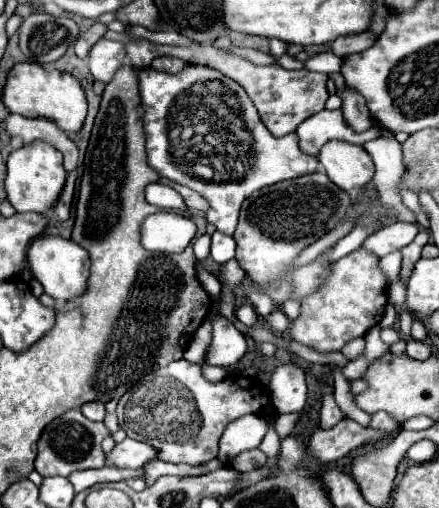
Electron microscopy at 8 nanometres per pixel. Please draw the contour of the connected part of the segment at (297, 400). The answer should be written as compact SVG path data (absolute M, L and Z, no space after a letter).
M293 360L281 364L271 376L271 400L279 414L285 412L303 412L307 402L307 386L305 374Z

